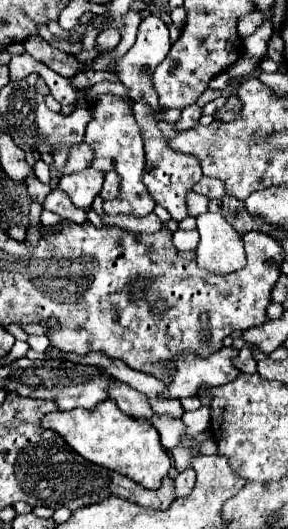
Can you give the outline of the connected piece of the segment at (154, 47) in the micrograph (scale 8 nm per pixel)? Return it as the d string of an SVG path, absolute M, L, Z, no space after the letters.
M145 17L139 25L139 31L137 31L137 41L135 45L127 51L127 55L123 59L117 61L117 73L121 77L121 83L129 89L129 97L133 101L145 101L147 105L153 105L153 109L157 111L163 111L159 105L157 105L157 95L153 93L151 85L149 85L149 77L151 77L151 71L167 57L171 49L171 41L169 41L169 31L167 31L167 25L159 19L159 17Z

